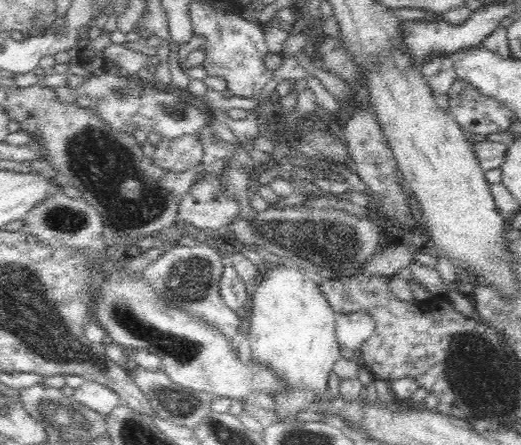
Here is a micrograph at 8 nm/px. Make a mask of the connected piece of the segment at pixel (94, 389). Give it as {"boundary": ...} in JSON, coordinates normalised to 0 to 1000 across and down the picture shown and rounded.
{"boundary":[[[163,856],[154,870],[142,874],[140,897],[196,933],[207,933],[230,899],[207,867],[182,856]]]}

